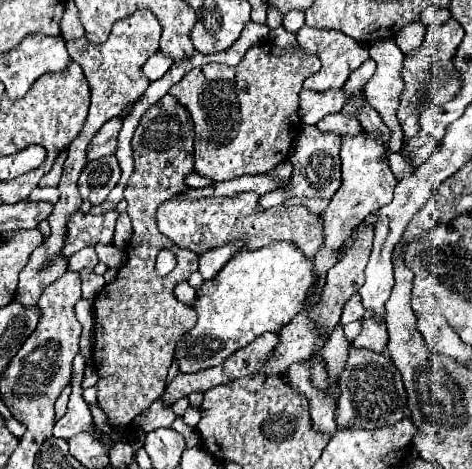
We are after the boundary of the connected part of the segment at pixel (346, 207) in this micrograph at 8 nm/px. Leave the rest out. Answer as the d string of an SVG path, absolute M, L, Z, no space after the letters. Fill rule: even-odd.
M363 132L359 136L345 136L343 138L343 146L341 146L341 170L343 170L343 182L341 188L337 190L337 194L331 198L327 210L323 212L323 224L325 224L325 248L319 250L319 254L315 256L315 268L317 268L317 290L309 296L309 306L315 304L319 300L319 292L321 286L325 284L325 274L327 270L337 262L337 248L341 248L345 244L345 240L349 238L351 230L361 224L369 214L377 212L379 208L383 208L385 204L389 204L393 200L393 190L397 186L397 178L393 176L387 156L385 156L385 146L381 142L377 142L375 138L371 138L371 134Z

